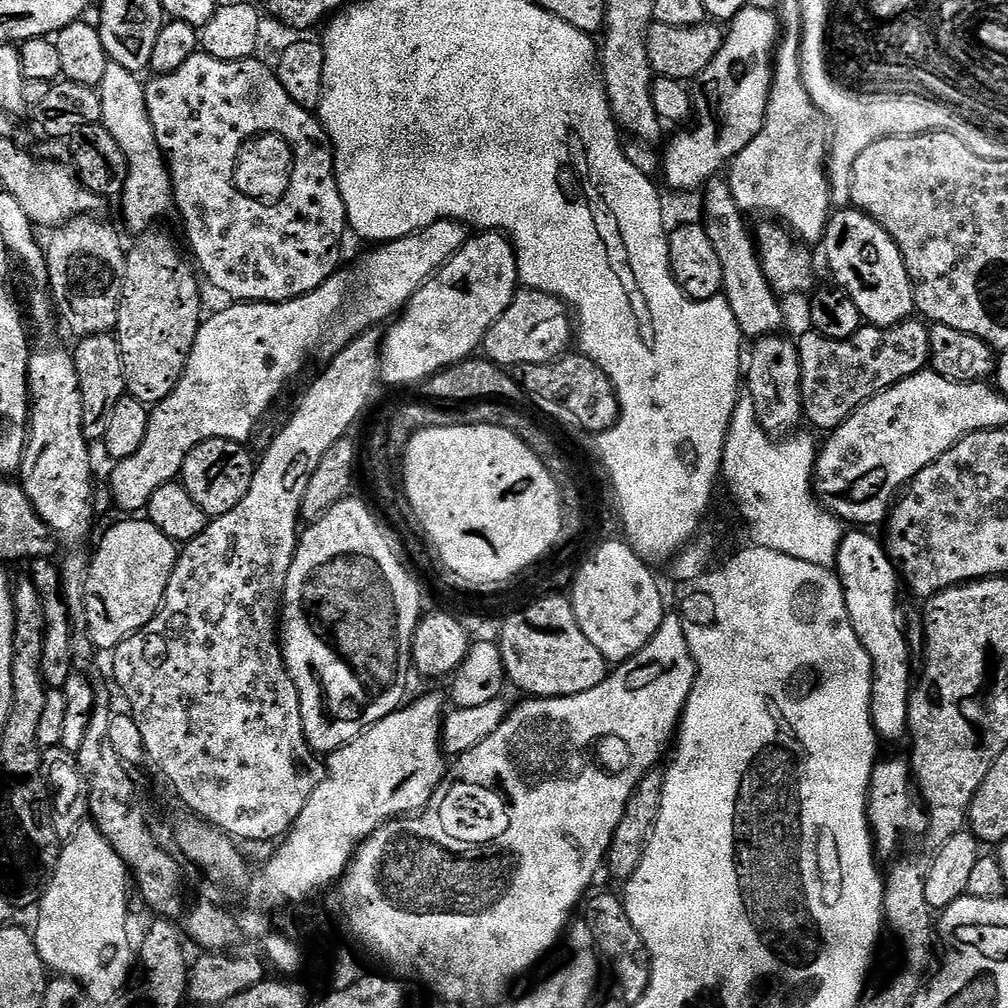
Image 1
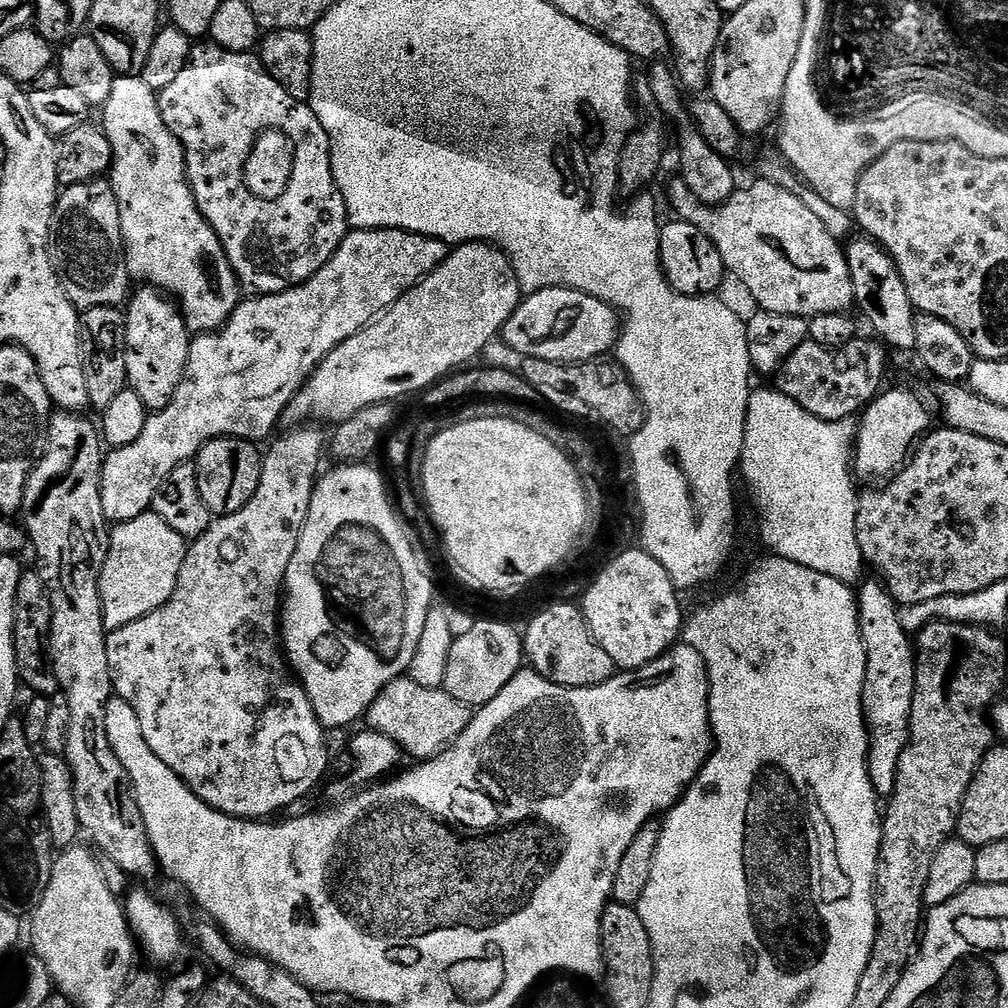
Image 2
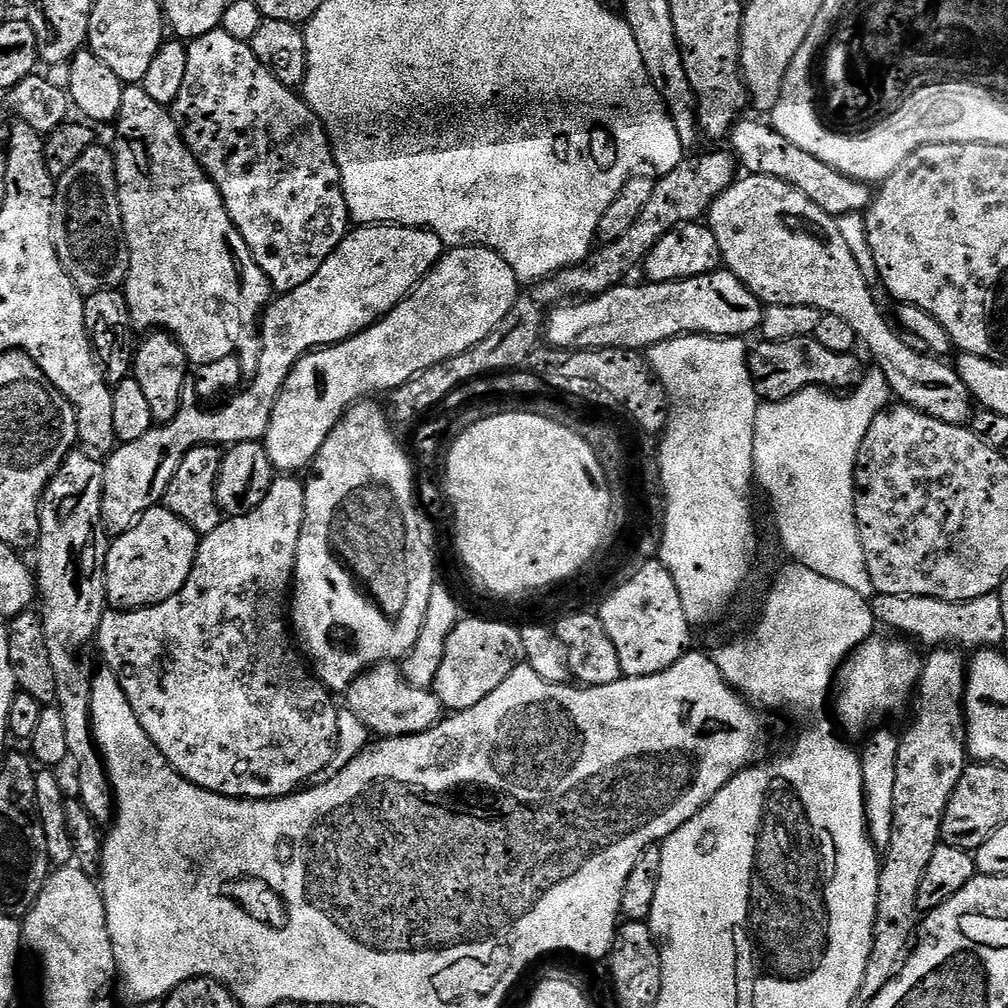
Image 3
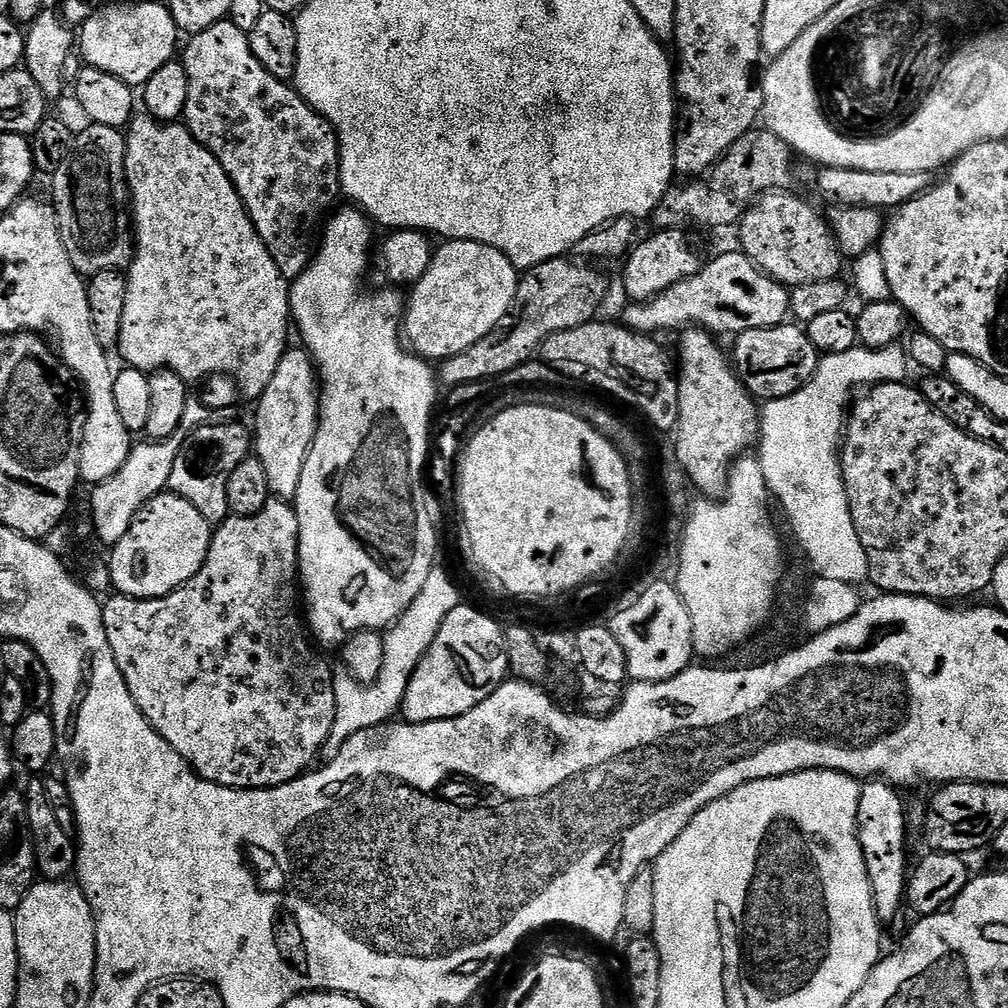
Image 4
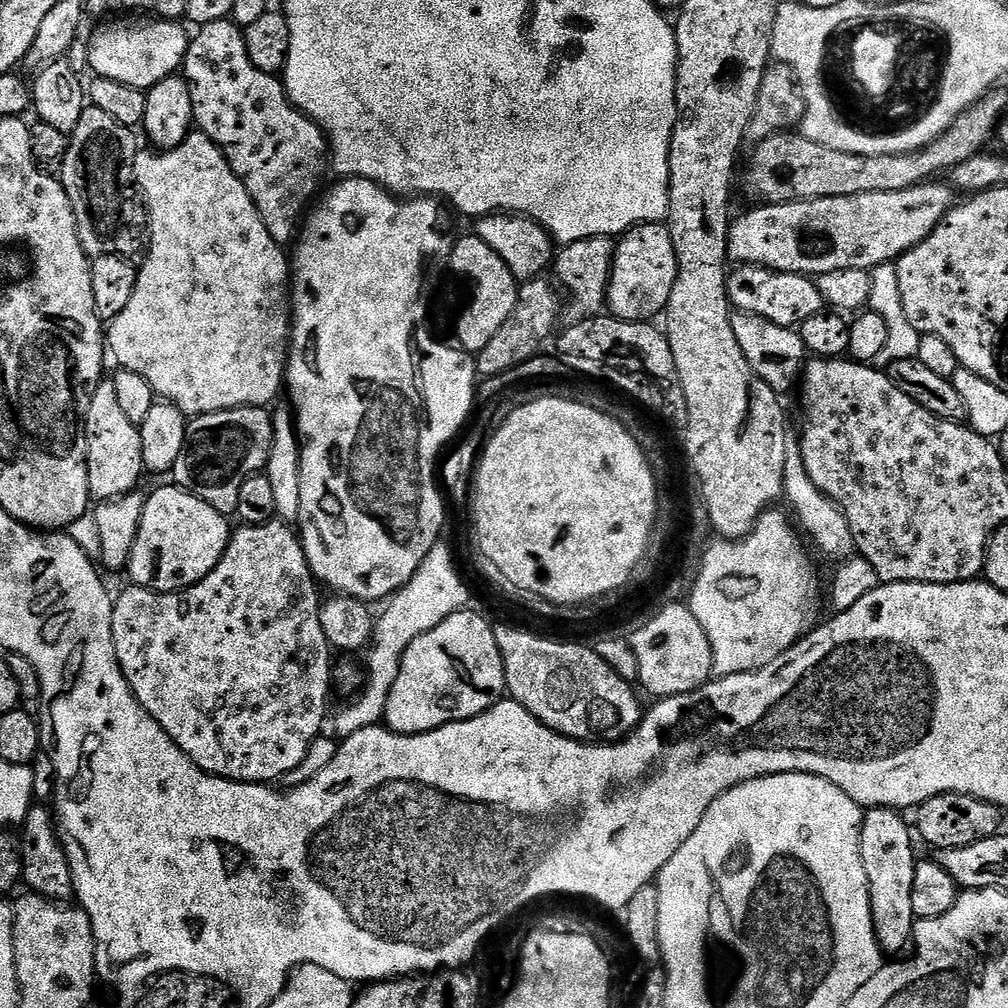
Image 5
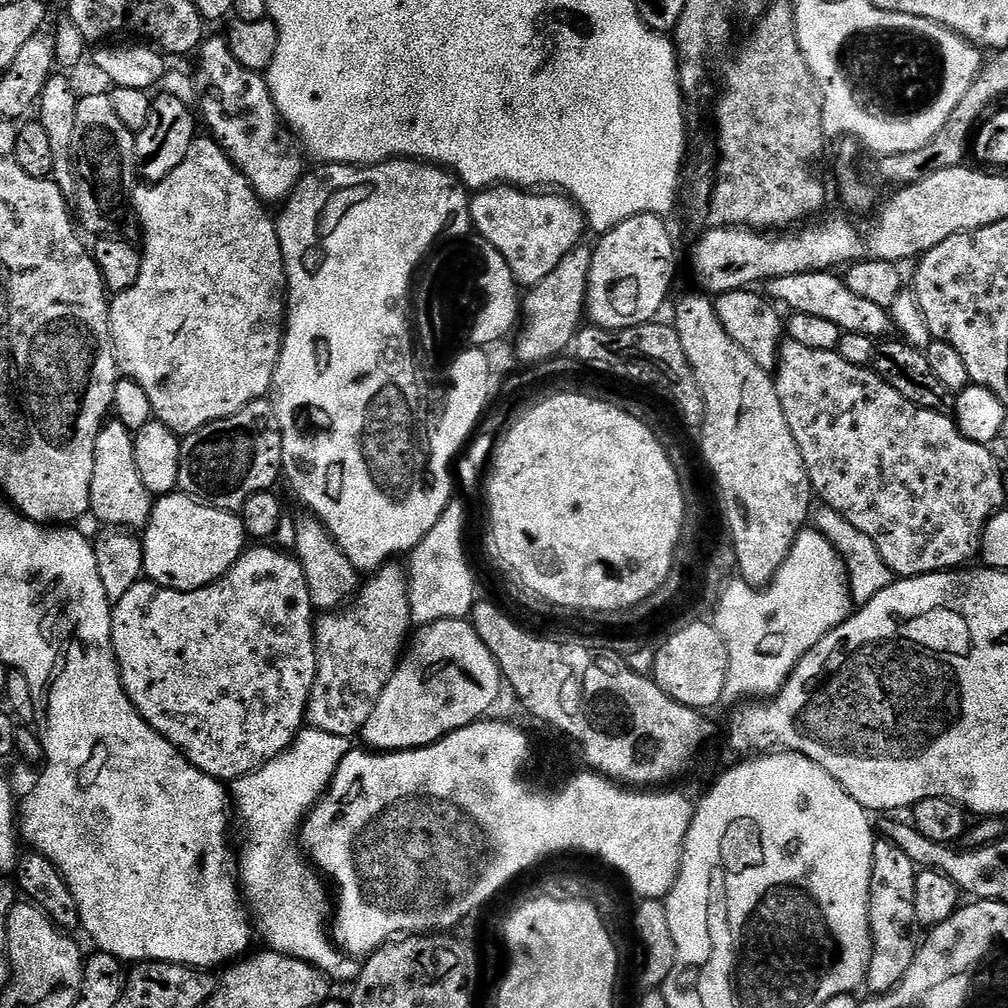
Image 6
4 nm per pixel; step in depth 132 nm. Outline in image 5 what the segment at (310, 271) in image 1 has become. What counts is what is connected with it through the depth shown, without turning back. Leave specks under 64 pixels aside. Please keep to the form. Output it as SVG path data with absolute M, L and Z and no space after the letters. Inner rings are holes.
M231 19L199 25L197 32L200 33L189 39L188 53L182 65L182 75L190 90L195 127L219 146L232 173L240 179L242 186L246 186L246 194L250 194L262 222L266 222L270 238L278 245L291 245L310 205L317 199L316 191L324 180L324 171L329 171L328 138L313 120L292 105L283 83L276 76L258 70L258 66L250 62L243 31Z

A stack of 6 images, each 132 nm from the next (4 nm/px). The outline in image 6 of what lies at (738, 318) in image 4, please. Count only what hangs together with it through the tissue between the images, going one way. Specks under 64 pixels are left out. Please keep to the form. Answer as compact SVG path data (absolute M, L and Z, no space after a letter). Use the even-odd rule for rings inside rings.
M825 270L775 276L773 280L767 281L766 292L777 305L785 304L789 313L801 312L814 314L817 318L826 318L834 322L834 326L838 326L841 333L866 334L873 338L887 337L894 328L891 311L878 306L878 302L869 302L859 294L854 294L854 290L850 290L850 286L846 286L843 279L836 275L835 271Z

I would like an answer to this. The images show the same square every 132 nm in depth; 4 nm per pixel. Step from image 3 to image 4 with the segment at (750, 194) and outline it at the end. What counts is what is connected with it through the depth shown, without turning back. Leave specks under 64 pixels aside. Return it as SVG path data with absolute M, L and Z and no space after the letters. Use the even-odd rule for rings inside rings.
M788 190L765 192L741 218L739 251L749 256L772 280L797 288L800 284L835 280L841 275L842 253L827 219Z

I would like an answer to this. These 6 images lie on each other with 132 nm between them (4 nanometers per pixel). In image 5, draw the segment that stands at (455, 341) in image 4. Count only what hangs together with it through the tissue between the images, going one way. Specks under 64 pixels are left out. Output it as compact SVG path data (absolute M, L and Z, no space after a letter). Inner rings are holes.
M474 234L461 235L456 244L456 257L453 258L451 271L467 269L467 273L471 273L475 277L476 284L479 284L477 301L476 304L473 304L472 311L468 312L468 316L459 313L456 320L456 336L460 339L459 347L465 352L475 354L490 343L490 338L494 338L494 334L498 334L502 322L506 322L506 318L510 318L510 310L514 310L516 305L518 281L514 278L514 274L510 274L506 262L502 262L502 258L498 258L498 254L494 254L494 250L490 250L490 246L486 246L486 242L482 242L482 238L478 238Z

